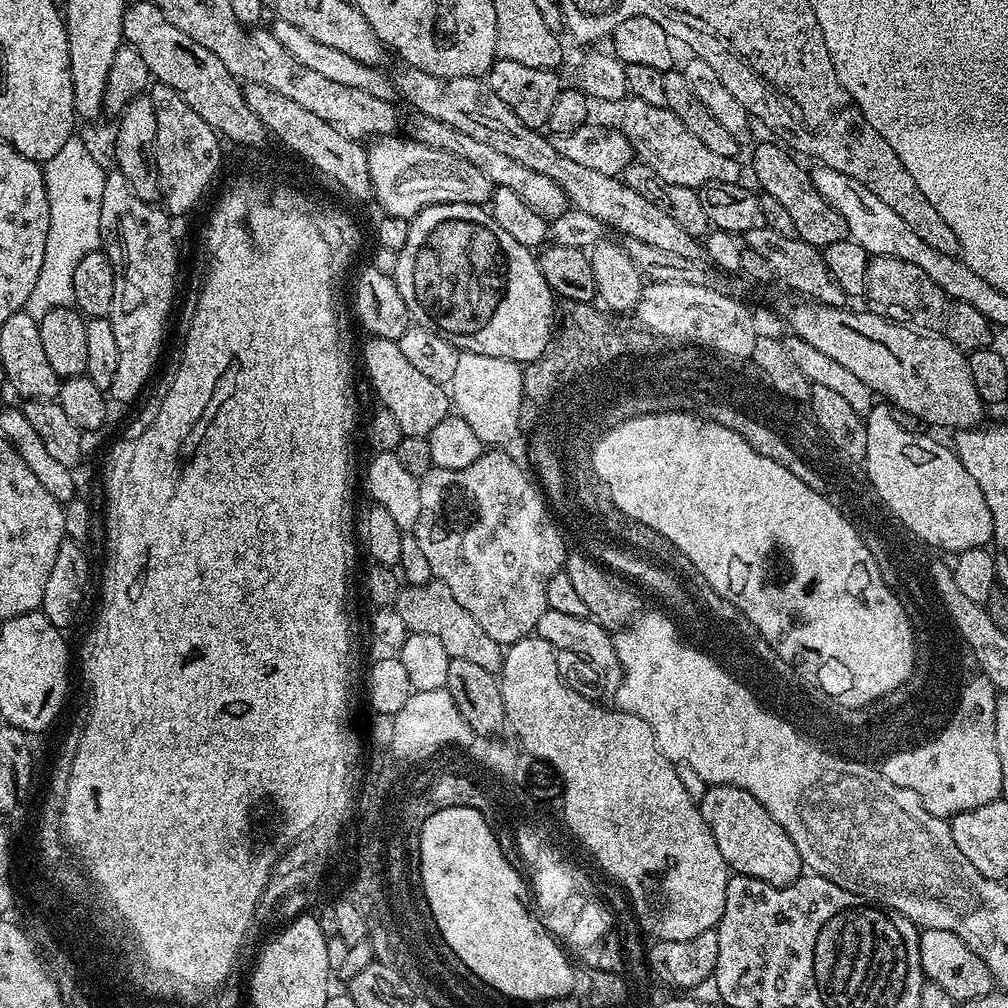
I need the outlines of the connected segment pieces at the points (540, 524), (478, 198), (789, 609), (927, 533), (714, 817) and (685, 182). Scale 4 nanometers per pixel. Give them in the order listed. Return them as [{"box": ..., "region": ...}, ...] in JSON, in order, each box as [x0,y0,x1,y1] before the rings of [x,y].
[{"box":[414,450,566,646],"region":[[[486,450],[466,470],[442,470],[441,468],[431,468],[425,476],[419,477],[420,493],[422,494],[422,514],[418,514],[418,522],[414,529],[416,544],[420,547],[420,552],[424,555],[424,560],[428,563],[431,575],[437,580],[441,580],[446,586],[450,586],[450,594],[458,598],[462,607],[474,617],[474,622],[494,638],[502,646],[507,646],[518,642],[523,636],[531,636],[538,626],[538,618],[548,611],[546,602],[546,586],[554,574],[558,574],[564,567],[566,551],[564,552],[564,536],[556,529],[554,521],[548,517],[549,509],[546,507],[545,497],[541,489],[534,483],[533,477],[522,467],[521,461],[515,460],[508,450]]]},{"box":[367,136,494,220],"region":[[[399,136],[381,137],[367,149],[373,199],[387,216],[411,220],[422,209],[440,204],[479,204],[491,201],[494,185],[473,163],[448,151],[434,151]]]},{"box":[596,410,911,706],"region":[[[673,410],[670,415],[653,412],[653,418],[636,420],[618,428],[607,436],[604,443],[596,449],[596,468],[601,476],[609,482],[615,496],[616,509],[629,520],[644,523],[648,530],[664,535],[690,558],[694,566],[706,578],[710,586],[724,596],[749,619],[749,622],[761,632],[762,638],[770,644],[789,665],[800,674],[805,681],[811,682],[824,692],[837,705],[851,706],[864,703],[864,700],[888,691],[893,684],[899,683],[907,675],[908,664],[911,663],[911,640],[908,626],[905,623],[903,609],[905,603],[896,604],[896,600],[888,594],[892,586],[883,581],[878,562],[867,549],[866,544],[853,521],[835,508],[822,493],[810,490],[806,482],[794,478],[786,466],[778,466],[778,462],[770,462],[770,458],[762,458],[758,450],[754,450],[734,430],[719,424],[716,420],[693,414],[688,410]]]},{"box":[863,403,994,554],"region":[[[873,403],[870,414],[864,421],[866,426],[866,454],[863,463],[868,464],[866,470],[867,482],[871,484],[875,499],[881,504],[884,503],[918,539],[924,544],[929,544],[932,548],[941,548],[944,552],[952,552],[951,554],[959,554],[966,550],[974,550],[982,548],[993,543],[992,531],[994,530],[994,522],[990,514],[990,506],[986,506],[986,498],[982,494],[982,490],[978,490],[978,482],[974,482],[974,478],[970,478],[970,474],[966,470],[966,466],[962,466],[962,462],[957,458],[955,451],[951,447],[948,448],[944,444],[939,444],[936,440],[931,440],[928,434],[910,434],[910,430],[902,430],[902,426],[898,426],[896,421],[896,412],[893,411],[887,403]]]},{"box":[698,784,805,888],"region":[[[713,784],[698,803],[702,818],[714,834],[714,842],[718,842],[718,850],[722,850],[722,858],[733,873],[758,878],[779,888],[793,884],[802,875],[805,863],[798,854],[798,846],[794,846],[790,834],[770,818],[766,806],[762,806],[754,794],[746,794],[746,790],[738,786]]]},{"box":[618,96,741,190],"region":[[[632,96],[622,104],[624,113],[618,121],[619,127],[628,136],[638,160],[652,167],[652,172],[665,186],[686,186],[699,190],[703,184],[718,182],[741,183],[739,159],[714,154],[703,142],[698,142],[686,126],[682,126],[682,118],[678,118],[669,108],[652,106],[642,98]]]}]

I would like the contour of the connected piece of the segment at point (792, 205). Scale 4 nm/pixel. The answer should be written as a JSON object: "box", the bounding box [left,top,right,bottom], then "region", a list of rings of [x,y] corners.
{"box":[752,143,849,250],"region":[[[783,143],[758,145],[752,152],[752,172],[760,183],[759,191],[776,199],[790,213],[796,235],[801,240],[810,242],[810,246],[823,250],[826,246],[834,246],[834,242],[849,239],[846,218],[842,218],[838,210],[831,208],[822,194],[818,194],[809,169],[804,169],[799,162],[801,163]]]}

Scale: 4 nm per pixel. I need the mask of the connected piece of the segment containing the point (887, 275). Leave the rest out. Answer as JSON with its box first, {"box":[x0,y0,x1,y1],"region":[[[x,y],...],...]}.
{"box":[864,256,950,330],"region":[[[874,256],[866,266],[866,286],[864,296],[868,300],[867,307],[877,312],[885,320],[893,320],[896,324],[906,324],[917,330],[936,330],[943,325],[950,303],[947,296],[919,266],[914,262],[902,262],[902,258]]]}

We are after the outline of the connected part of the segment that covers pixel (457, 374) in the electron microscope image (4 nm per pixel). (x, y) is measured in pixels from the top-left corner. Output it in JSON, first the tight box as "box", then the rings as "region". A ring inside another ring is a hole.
{"box":[448,353,524,446],"region":[[[461,353],[458,370],[454,370],[448,385],[450,402],[455,413],[473,427],[474,434],[485,444],[496,446],[496,428],[502,434],[506,428],[504,422],[510,422],[506,418],[514,418],[510,412],[516,408],[516,402],[524,402],[524,380],[518,380],[521,375],[521,365],[511,360],[482,360],[482,355]],[[500,390],[504,390],[504,394],[500,394]]]}

